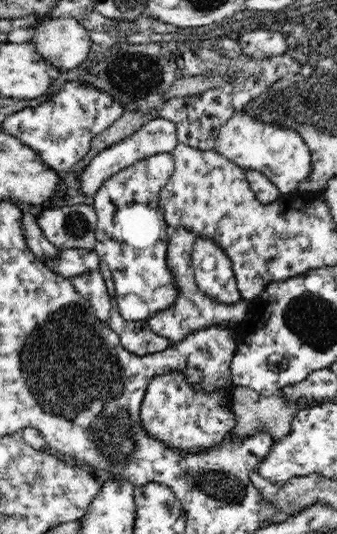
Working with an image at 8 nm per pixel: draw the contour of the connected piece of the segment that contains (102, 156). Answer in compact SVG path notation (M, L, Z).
M157 116L148 118L146 123L131 137L119 141L98 153L79 173L79 189L82 195L91 195L94 197L97 189L118 171L129 167L135 163L144 161L150 155L155 153L172 153L175 145L179 143L177 136L177 126L172 121Z

